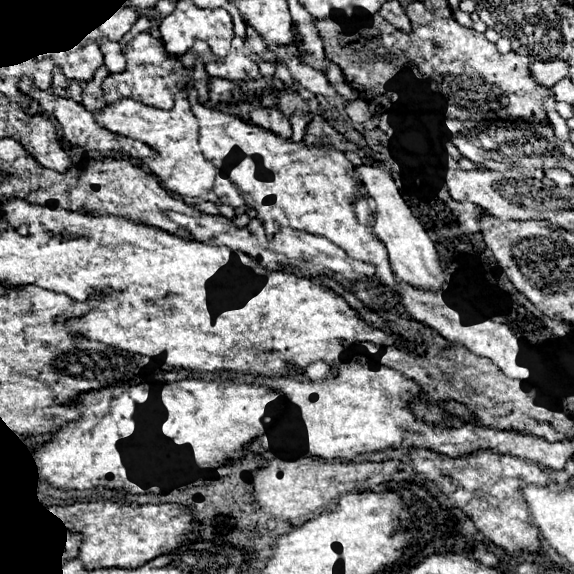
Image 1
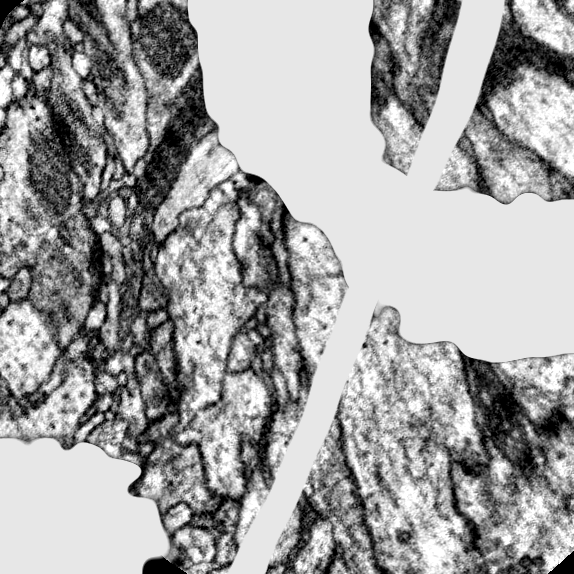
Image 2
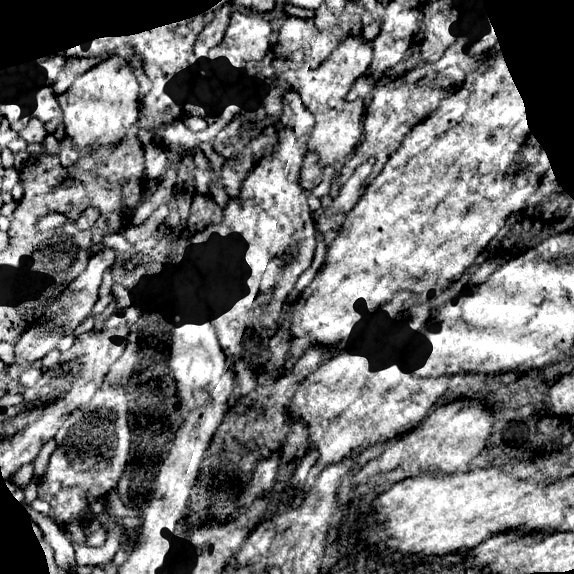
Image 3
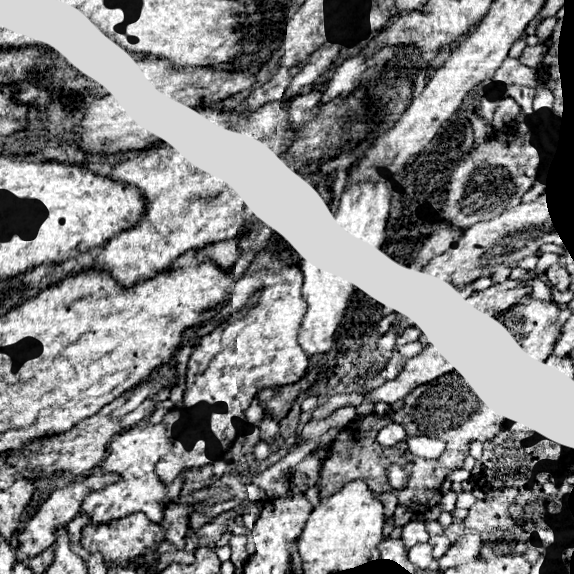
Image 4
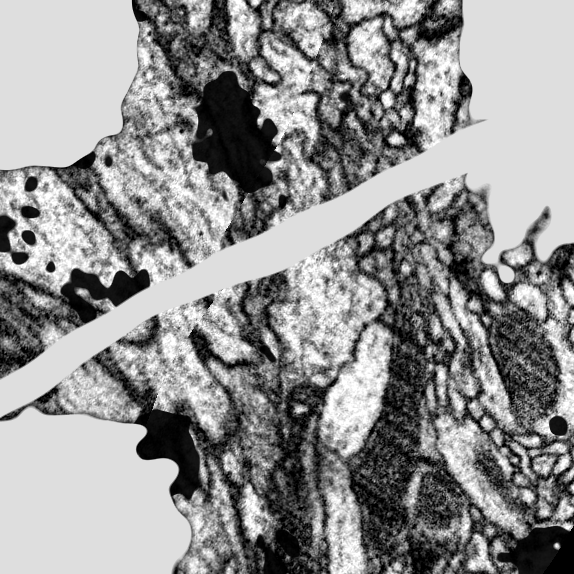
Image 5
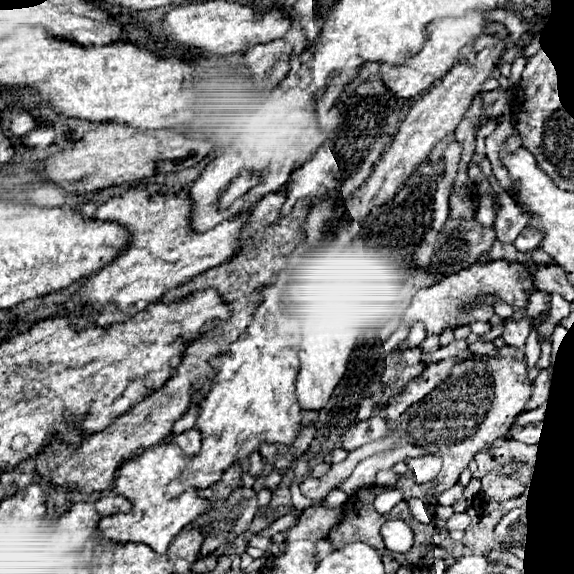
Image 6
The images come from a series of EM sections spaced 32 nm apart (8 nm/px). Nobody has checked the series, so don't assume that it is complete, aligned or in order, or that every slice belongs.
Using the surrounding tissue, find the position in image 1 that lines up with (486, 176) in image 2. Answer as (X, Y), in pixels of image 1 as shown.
(310, 464)

